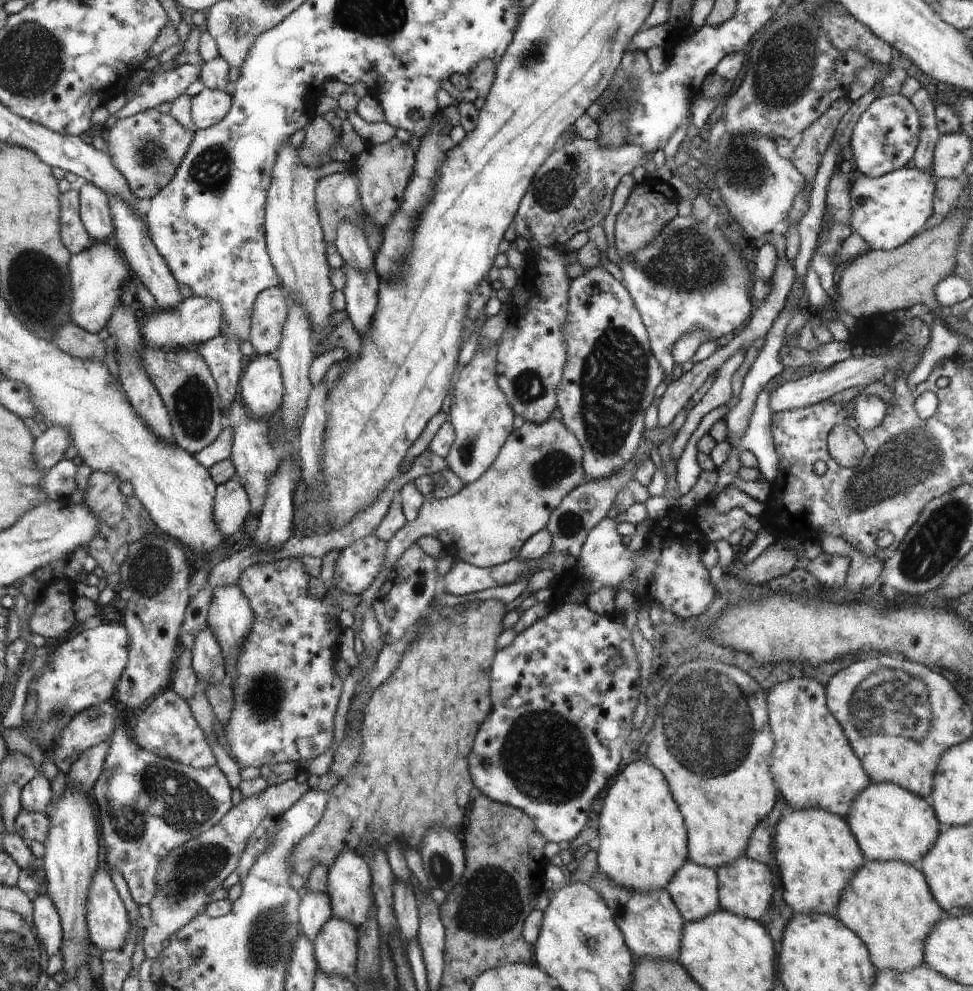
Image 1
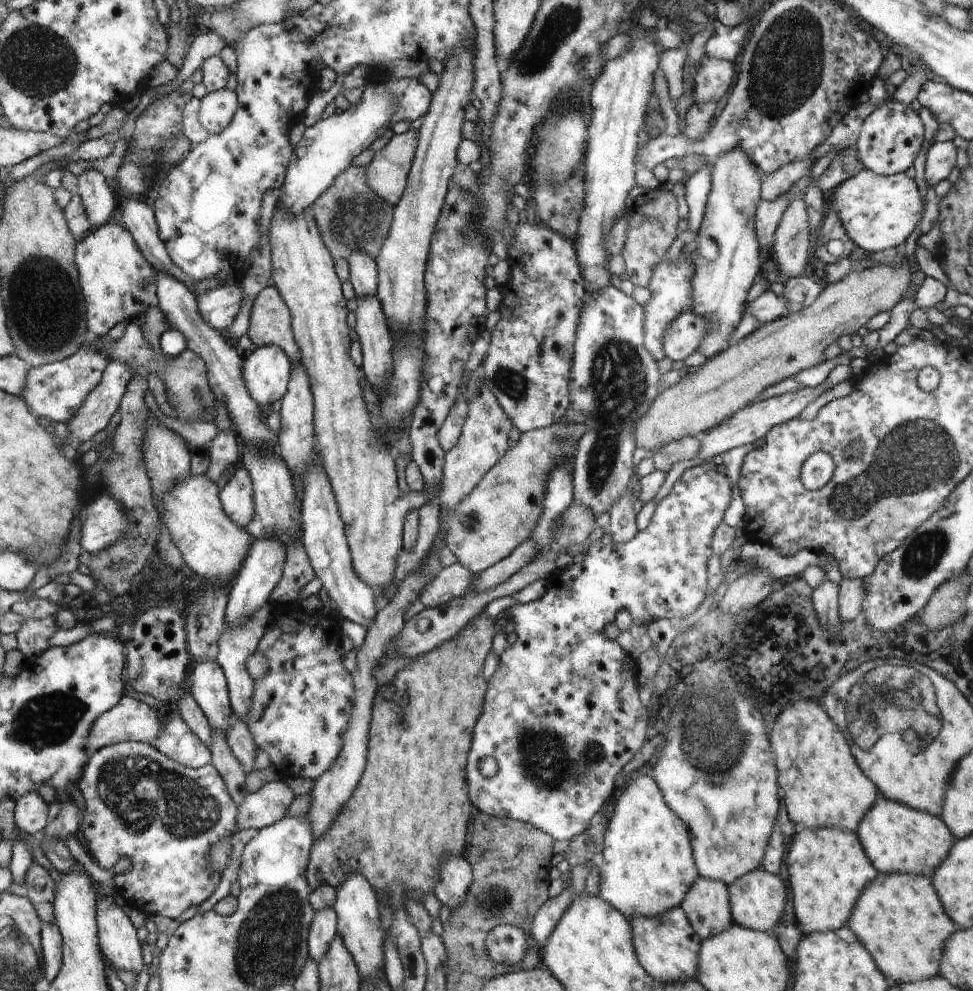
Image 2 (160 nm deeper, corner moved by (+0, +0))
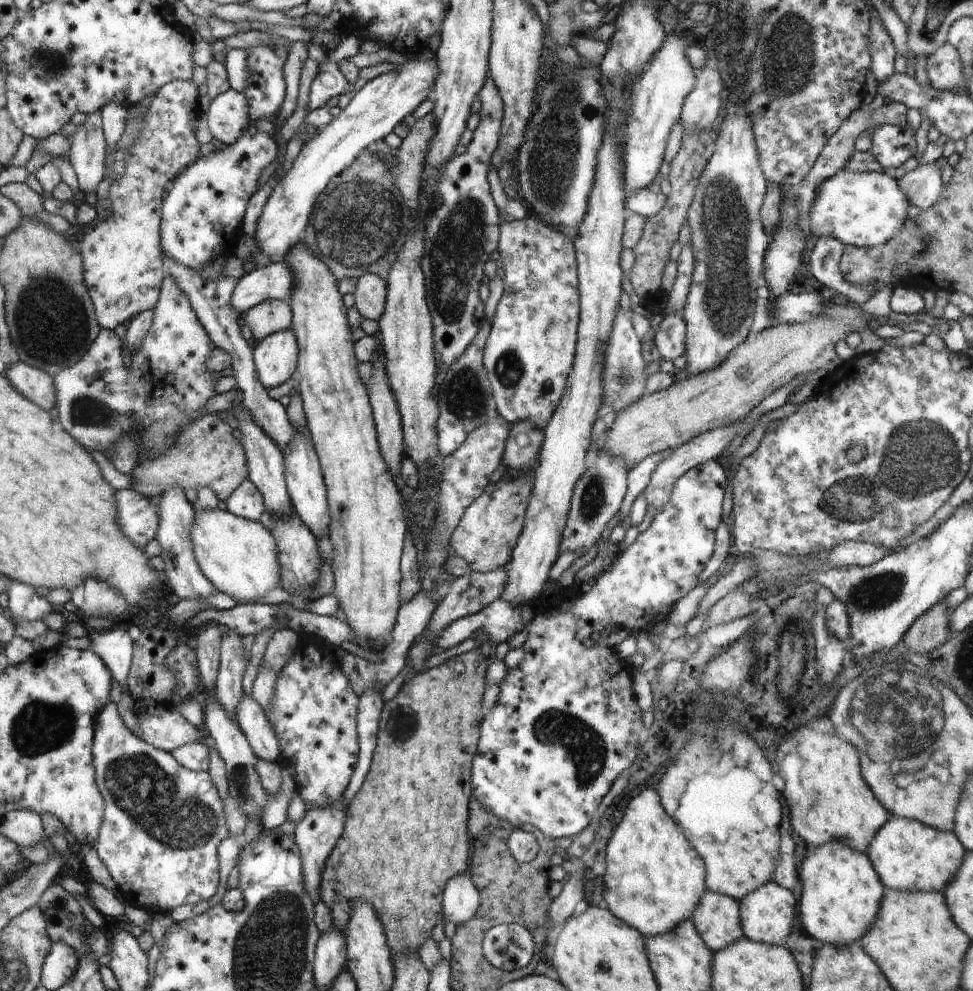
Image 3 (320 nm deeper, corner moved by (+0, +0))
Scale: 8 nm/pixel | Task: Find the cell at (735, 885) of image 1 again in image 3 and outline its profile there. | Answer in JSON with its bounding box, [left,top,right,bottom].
[738,881,798,947]

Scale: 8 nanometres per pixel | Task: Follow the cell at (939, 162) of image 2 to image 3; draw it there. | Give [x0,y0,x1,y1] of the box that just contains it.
[897,162,944,210]

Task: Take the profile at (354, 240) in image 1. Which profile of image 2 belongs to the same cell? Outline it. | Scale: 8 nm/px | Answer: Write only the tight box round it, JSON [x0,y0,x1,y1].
[348,252,377,299]

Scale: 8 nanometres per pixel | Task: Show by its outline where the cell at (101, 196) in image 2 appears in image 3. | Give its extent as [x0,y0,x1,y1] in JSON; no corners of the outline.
[68,111,107,200]

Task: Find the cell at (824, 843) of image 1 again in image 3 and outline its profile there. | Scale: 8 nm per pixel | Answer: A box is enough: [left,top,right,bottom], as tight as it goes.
[797,840,885,946]

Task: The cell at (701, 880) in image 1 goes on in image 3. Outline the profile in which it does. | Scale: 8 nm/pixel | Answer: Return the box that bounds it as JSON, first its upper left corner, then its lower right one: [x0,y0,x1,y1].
[692,891,744,953]

